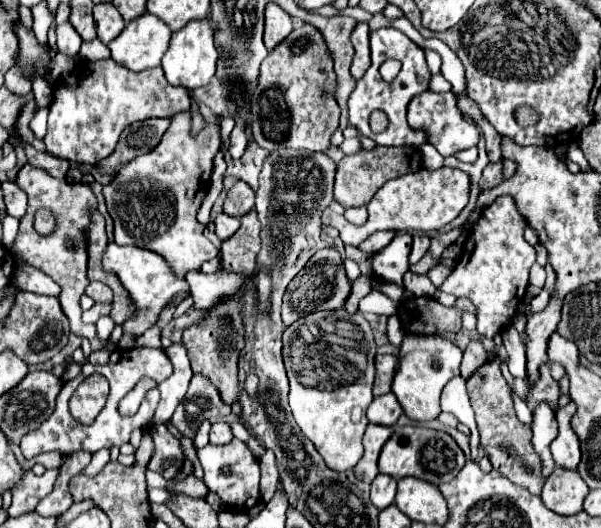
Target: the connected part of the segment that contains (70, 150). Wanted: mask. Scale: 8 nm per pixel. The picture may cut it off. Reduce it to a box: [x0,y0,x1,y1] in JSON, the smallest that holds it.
[44,59,190,167]

